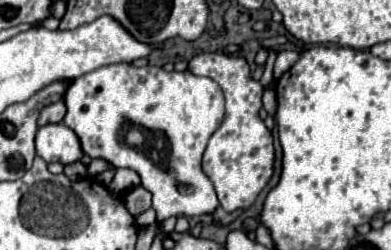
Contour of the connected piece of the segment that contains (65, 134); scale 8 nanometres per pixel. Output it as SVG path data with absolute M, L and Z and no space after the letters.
M63 122L39 128L35 144L37 144L37 154L45 162L71 164L83 158L83 148L77 134Z

